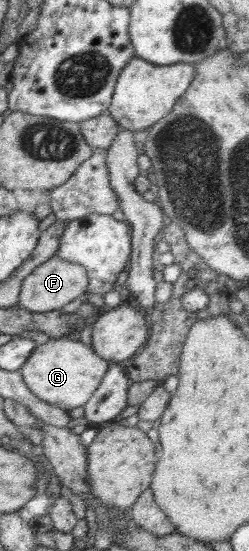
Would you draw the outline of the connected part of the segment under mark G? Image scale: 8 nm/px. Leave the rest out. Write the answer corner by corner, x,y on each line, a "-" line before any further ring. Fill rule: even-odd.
60,337
35,346
20,368
28,389
43,402
65,411
82,407
97,390
111,363
101,358
91,346
81,341

